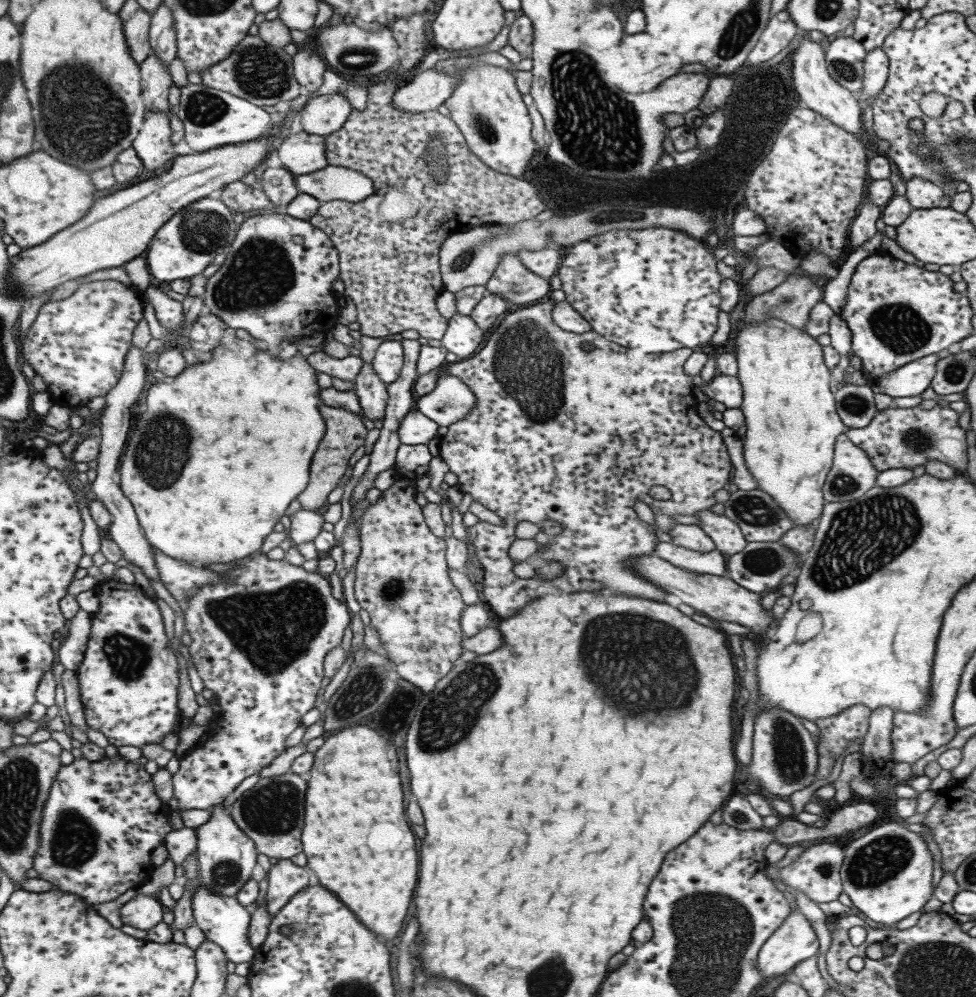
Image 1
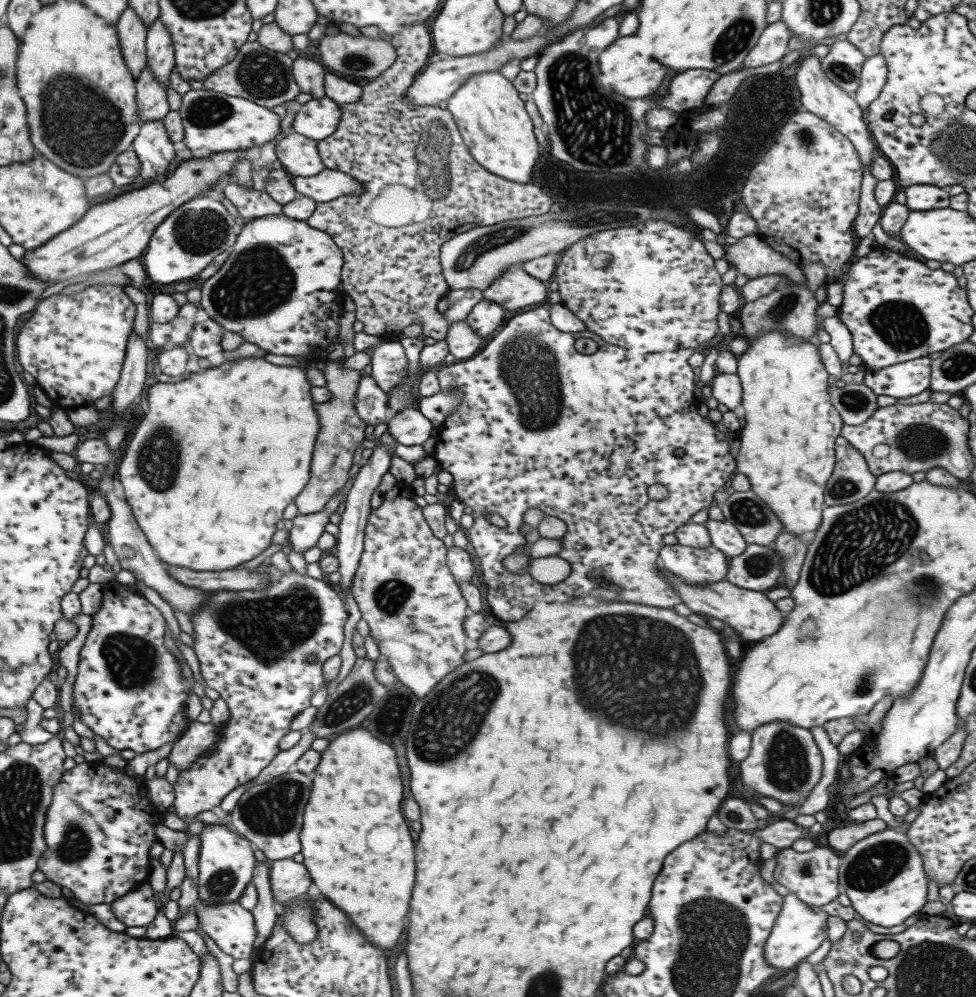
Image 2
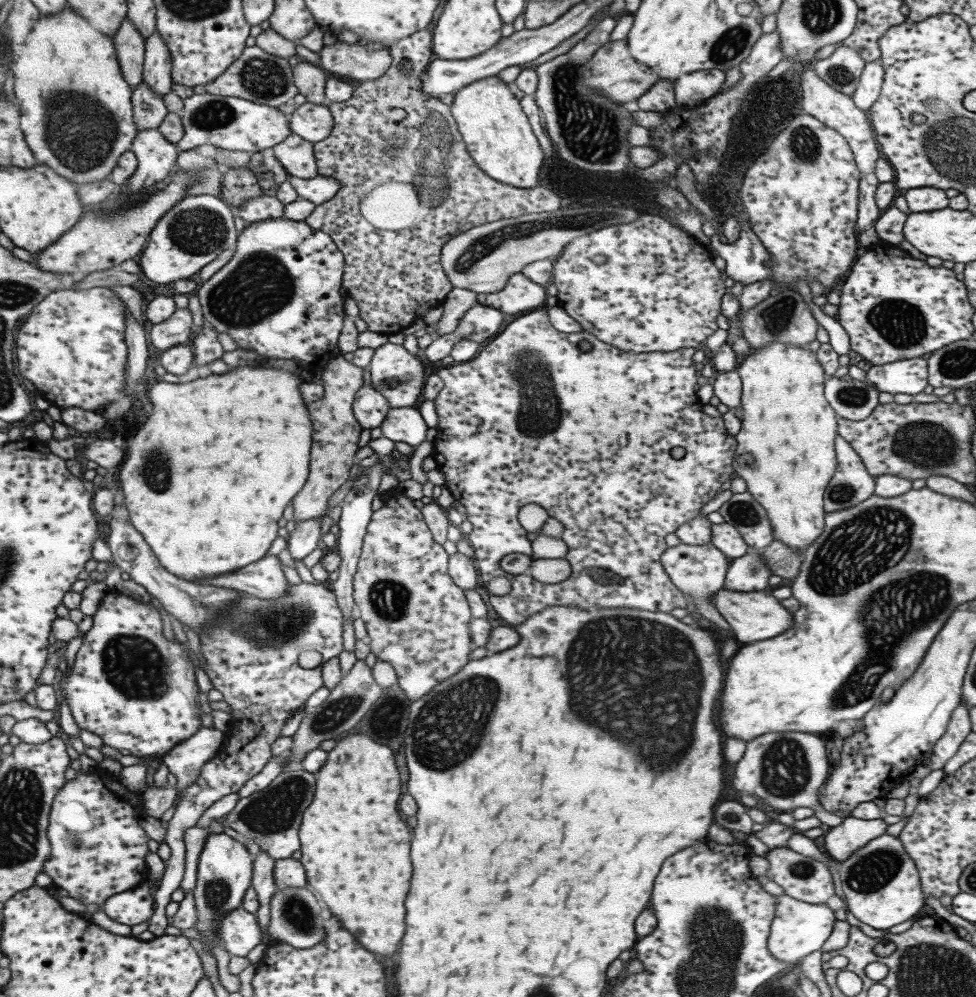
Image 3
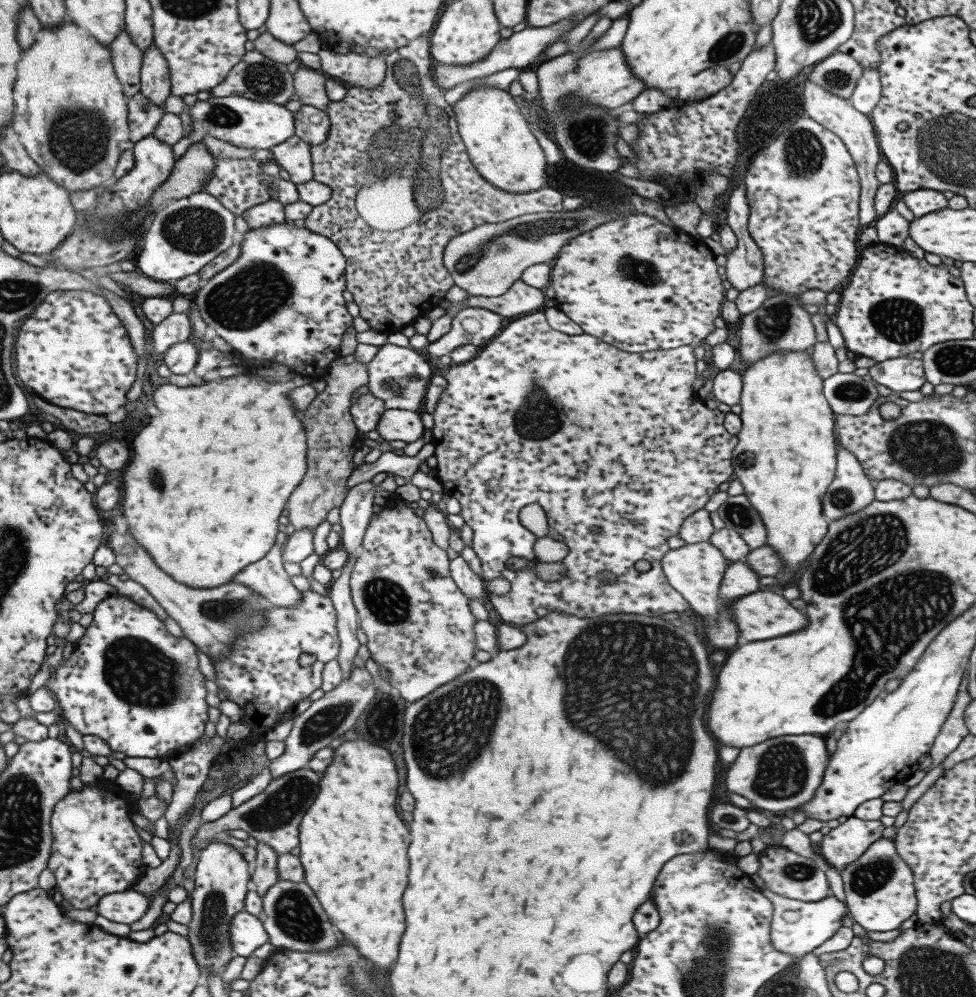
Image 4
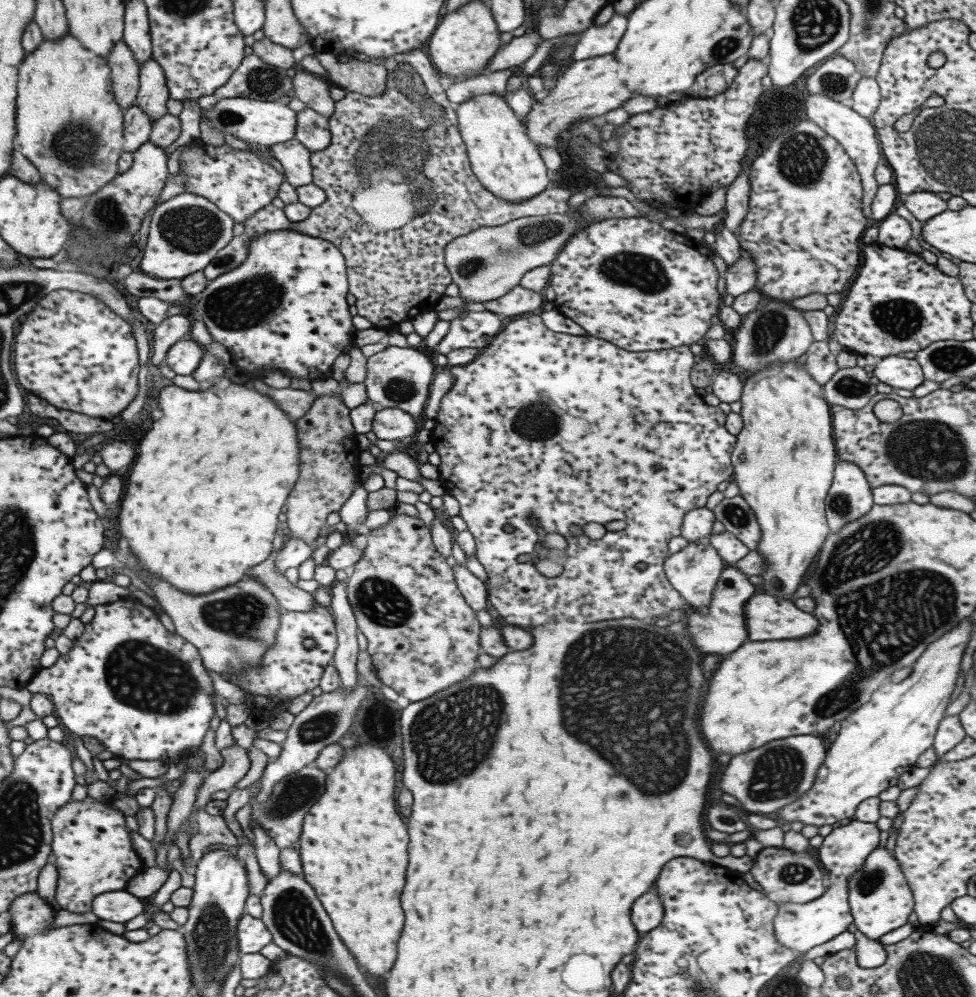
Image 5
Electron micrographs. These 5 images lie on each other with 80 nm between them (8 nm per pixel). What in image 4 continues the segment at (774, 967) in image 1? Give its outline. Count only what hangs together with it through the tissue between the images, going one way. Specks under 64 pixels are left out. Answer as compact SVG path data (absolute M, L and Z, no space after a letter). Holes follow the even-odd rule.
M767 889L760 891L771 901L773 907L770 920L771 947L779 953L789 955L795 961L823 944L841 926L841 918L845 917L845 905L832 894L813 902L788 899Z

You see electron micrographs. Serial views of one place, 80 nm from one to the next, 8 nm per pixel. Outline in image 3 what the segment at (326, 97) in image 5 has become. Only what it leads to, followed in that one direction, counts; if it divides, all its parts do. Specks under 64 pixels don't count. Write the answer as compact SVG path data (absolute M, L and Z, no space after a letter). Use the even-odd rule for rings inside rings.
M307 61L298 62L292 67L292 77L297 92L305 96L306 101L313 104L326 102L323 87L327 73L319 66L307 64Z

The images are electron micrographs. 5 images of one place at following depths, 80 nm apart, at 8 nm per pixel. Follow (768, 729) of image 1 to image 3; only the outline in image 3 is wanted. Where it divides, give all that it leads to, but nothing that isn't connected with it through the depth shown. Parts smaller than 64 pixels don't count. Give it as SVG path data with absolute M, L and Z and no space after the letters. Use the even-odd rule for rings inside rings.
M770 732L745 743L743 756L733 768L731 784L735 790L747 792L781 813L794 808L809 808L813 816L830 829L839 826L844 815L831 814L818 802L817 788L826 780L829 768L831 761L827 747L818 734Z

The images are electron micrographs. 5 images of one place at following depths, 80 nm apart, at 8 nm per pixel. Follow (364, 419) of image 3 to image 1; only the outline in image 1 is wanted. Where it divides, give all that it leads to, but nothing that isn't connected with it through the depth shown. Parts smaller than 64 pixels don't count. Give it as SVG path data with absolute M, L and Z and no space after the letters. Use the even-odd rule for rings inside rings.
M372 364L361 366L355 376L353 390L361 408L361 416L369 420L382 419L388 398L386 385L377 378L372 370Z

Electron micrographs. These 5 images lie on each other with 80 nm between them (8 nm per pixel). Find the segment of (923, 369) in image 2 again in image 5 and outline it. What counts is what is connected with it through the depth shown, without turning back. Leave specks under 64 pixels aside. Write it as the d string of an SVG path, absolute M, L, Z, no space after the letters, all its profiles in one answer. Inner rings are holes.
M911 355L886 356L877 359L870 376L891 388L913 390L923 382L924 376L919 364Z

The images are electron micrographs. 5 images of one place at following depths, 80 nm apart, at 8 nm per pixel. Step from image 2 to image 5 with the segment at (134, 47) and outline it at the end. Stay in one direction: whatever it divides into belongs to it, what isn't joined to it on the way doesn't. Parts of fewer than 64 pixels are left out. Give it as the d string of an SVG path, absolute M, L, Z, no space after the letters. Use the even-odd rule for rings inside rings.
M119 40L105 57L112 78L112 93L116 103L125 110L131 106L138 94L139 64L134 53Z

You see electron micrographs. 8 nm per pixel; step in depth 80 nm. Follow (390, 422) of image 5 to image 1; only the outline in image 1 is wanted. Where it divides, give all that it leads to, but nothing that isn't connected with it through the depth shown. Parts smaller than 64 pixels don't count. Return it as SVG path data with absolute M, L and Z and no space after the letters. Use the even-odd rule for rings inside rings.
M412 410L403 418L398 428L400 444L427 445L431 438L437 436L435 433L438 426L423 414Z

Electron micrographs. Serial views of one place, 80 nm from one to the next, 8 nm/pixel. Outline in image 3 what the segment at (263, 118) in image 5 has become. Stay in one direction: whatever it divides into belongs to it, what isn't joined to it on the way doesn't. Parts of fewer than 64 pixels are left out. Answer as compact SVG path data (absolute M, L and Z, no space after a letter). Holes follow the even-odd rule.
M207 92L193 93L182 100L179 115L183 135L176 145L181 151L195 148L200 144L211 144L223 150L256 153L274 147L291 134L288 116L283 115L276 107L255 104L237 97L217 96Z

